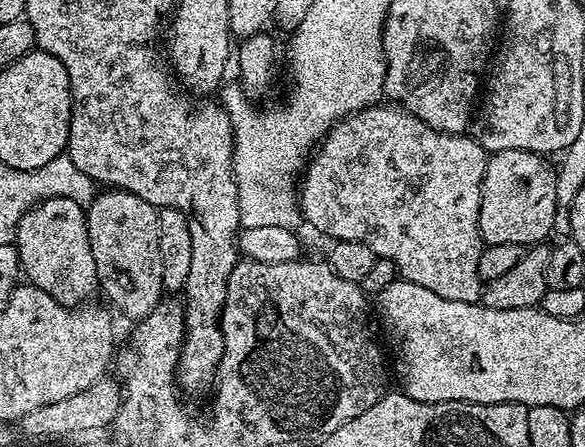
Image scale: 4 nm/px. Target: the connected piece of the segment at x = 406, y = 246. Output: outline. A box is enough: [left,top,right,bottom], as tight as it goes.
[298,104,488,302]

